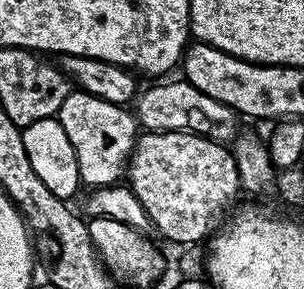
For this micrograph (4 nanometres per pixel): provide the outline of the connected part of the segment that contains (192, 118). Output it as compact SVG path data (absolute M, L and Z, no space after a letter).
M177 78L172 82L158 82L137 95L132 104L132 112L139 125L145 131L151 132L180 132L189 131L205 135L216 143L228 144L239 133L237 113L224 103L215 102L200 90L190 85L187 80Z

